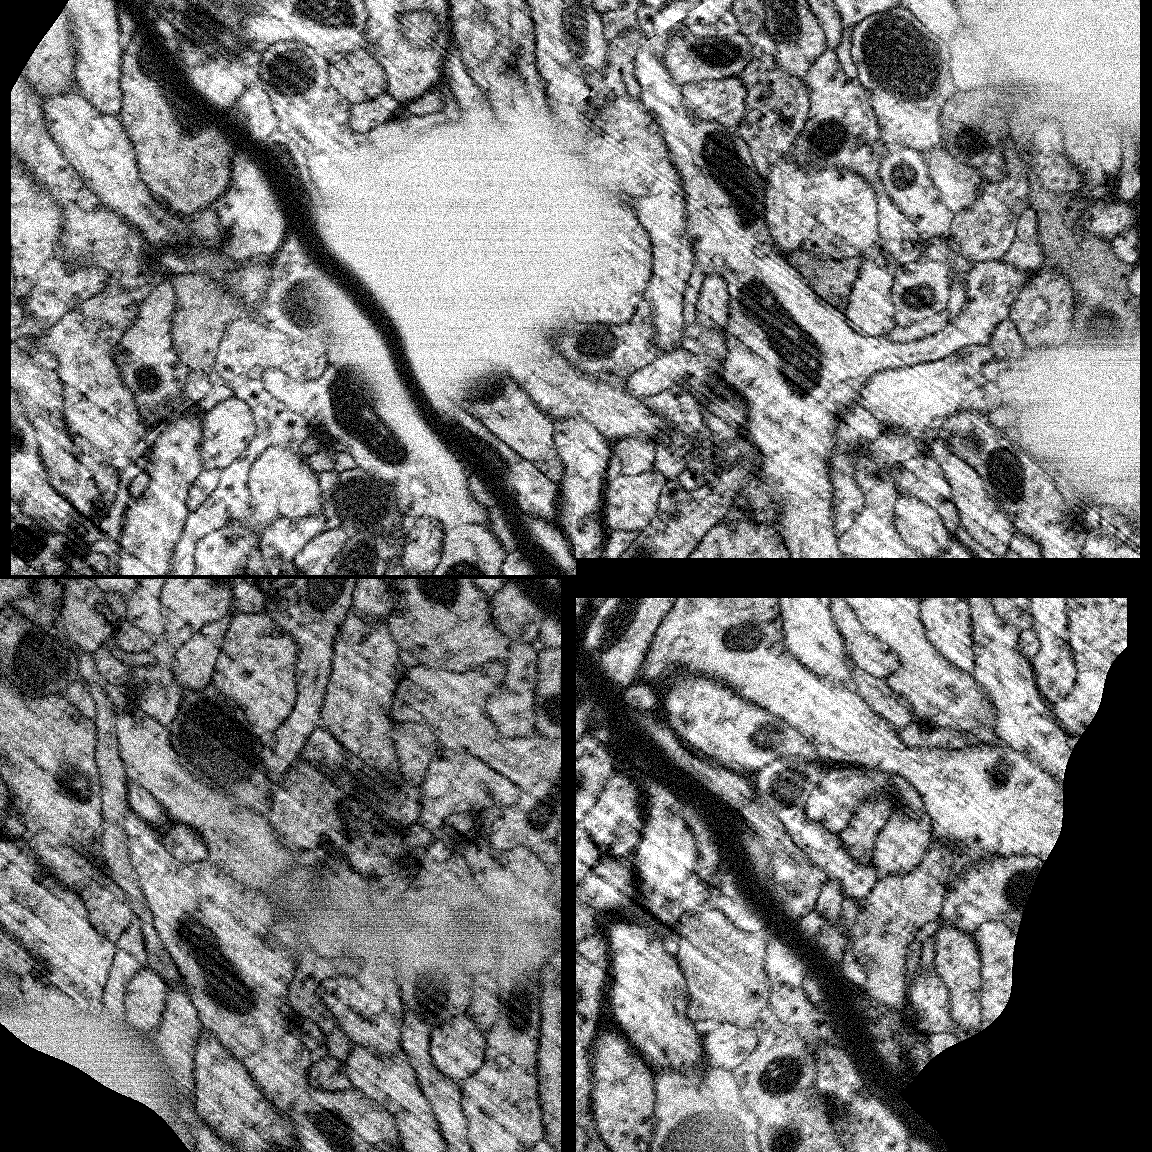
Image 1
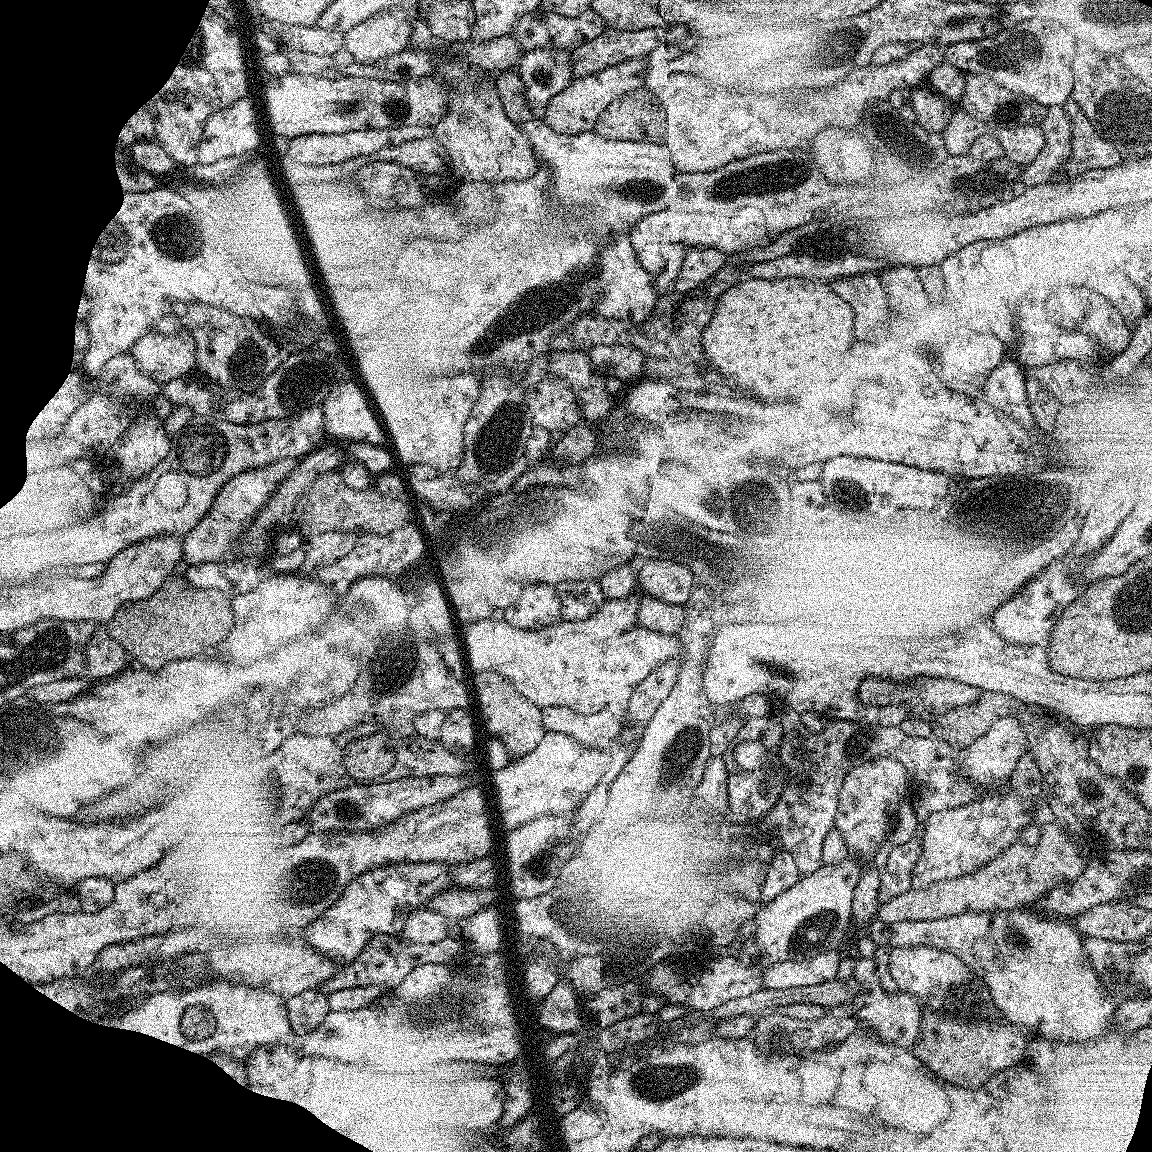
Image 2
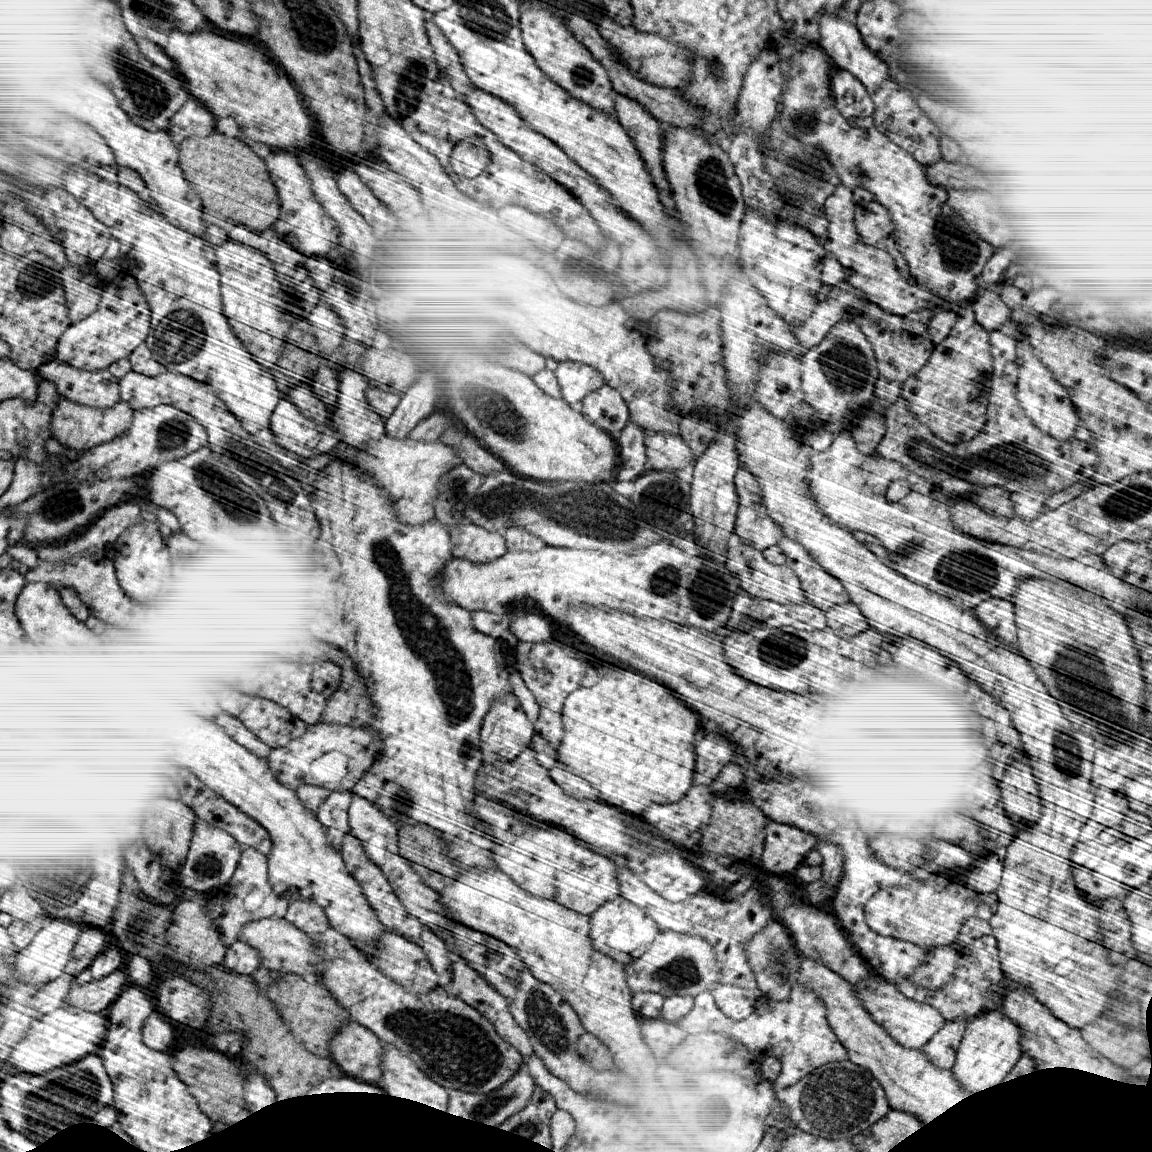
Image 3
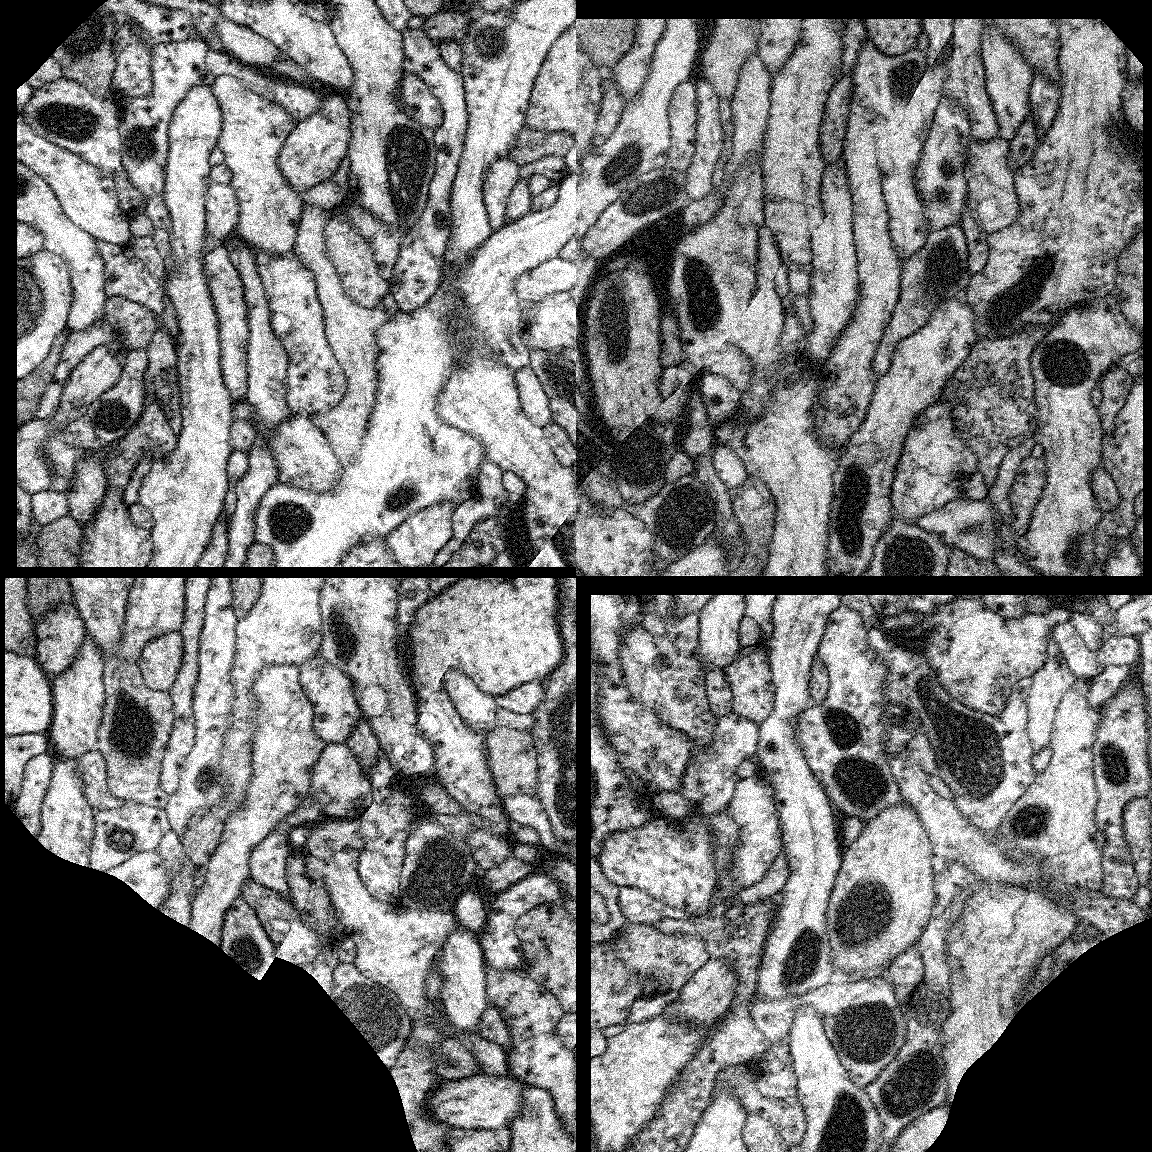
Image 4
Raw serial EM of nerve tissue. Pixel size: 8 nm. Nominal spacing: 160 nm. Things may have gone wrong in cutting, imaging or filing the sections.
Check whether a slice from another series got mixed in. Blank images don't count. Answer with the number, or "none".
none

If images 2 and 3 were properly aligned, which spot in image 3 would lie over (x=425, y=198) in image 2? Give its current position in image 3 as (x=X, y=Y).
(x=284, y=683)

